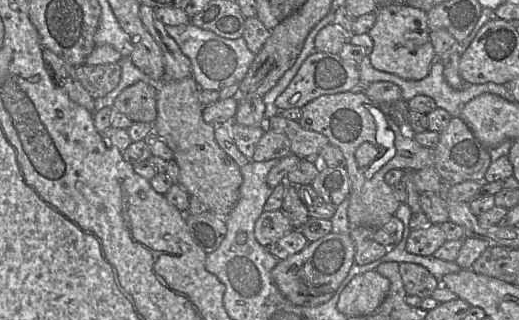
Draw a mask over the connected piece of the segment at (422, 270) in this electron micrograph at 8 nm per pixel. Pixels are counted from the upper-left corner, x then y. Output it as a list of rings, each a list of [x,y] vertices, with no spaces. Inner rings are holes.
[[[399,263],[399,271],[407,295],[430,298],[440,281],[425,267],[414,263]]]

